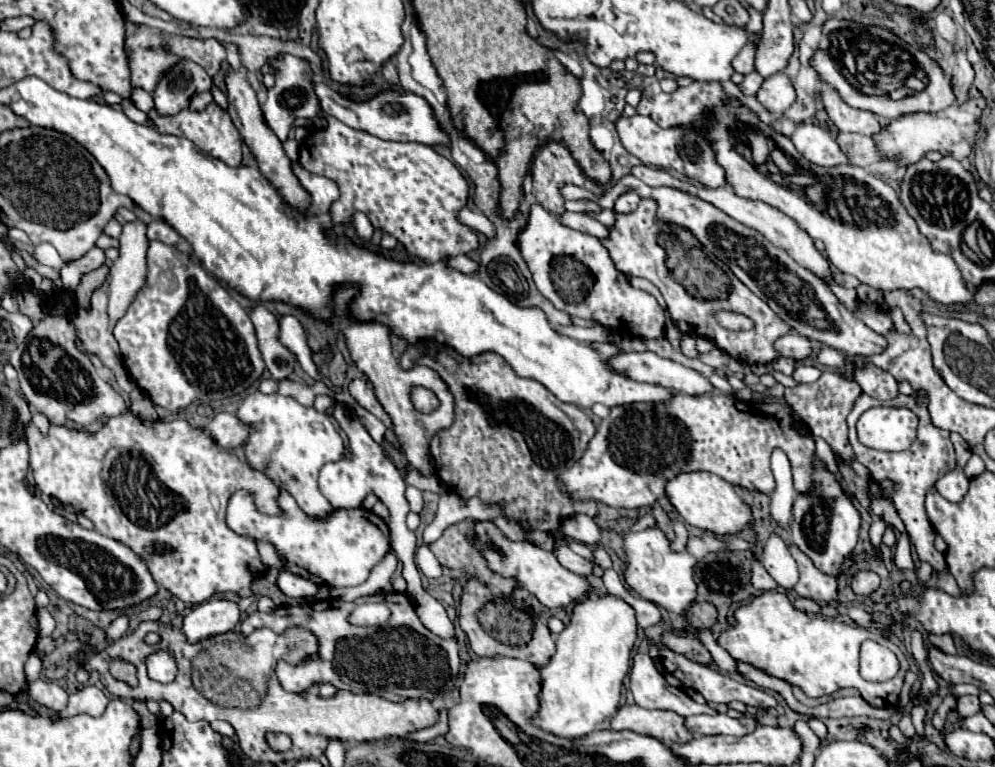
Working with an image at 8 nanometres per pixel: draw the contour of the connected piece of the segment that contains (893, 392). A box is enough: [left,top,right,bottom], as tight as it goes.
[855,365,899,401]

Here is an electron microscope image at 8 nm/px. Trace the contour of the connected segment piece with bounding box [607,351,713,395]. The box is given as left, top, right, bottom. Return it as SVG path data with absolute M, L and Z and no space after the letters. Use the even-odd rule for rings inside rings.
M651 351L643 353L617 353L607 359L611 369L633 377L633 381L643 381L651 385L661 385L677 393L703 395L713 391L713 385L693 369L687 369L671 359L663 359Z

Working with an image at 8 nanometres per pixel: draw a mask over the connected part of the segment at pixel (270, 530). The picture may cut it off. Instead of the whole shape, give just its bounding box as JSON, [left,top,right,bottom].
[227,487,389,587]

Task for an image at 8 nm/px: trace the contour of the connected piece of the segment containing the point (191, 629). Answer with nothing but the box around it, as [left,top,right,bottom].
[183,599,241,643]

